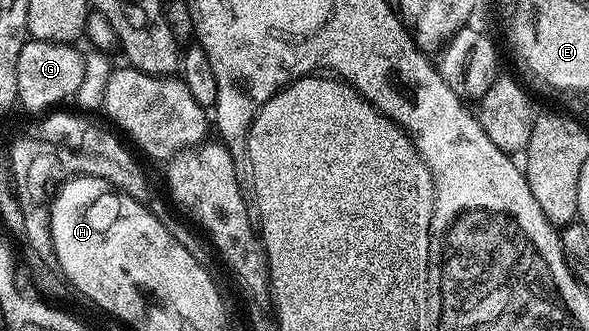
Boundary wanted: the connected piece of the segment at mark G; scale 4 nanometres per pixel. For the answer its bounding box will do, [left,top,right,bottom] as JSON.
[16,40,86,115]

